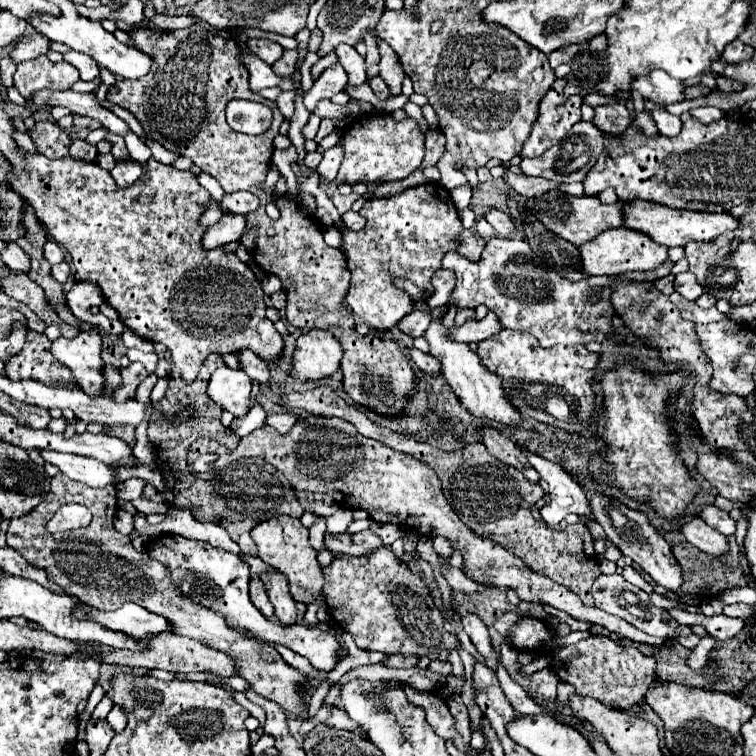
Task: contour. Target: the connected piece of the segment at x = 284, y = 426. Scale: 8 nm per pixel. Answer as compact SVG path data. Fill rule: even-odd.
M287 412L273 413L267 416L266 422L284 435L292 429L298 421L298 417Z

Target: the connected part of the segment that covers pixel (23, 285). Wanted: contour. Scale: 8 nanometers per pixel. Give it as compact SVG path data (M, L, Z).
M8 272L8 276L2 282L2 290L8 296L12 296L14 300L26 304L46 324L56 324L62 330L64 338L76 338L80 334L78 328L74 328L74 326L66 324L64 320L60 320L60 316L48 306L46 298L44 298L44 290L38 284L34 284L28 278L28 274L24 274L24 272Z

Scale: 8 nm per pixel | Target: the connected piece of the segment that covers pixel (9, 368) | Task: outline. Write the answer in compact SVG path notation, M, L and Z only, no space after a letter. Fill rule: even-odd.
M28 332L22 352L12 356L4 368L10 380L38 380L54 388L78 388L76 382L68 382L68 370L52 356L50 340L44 334Z

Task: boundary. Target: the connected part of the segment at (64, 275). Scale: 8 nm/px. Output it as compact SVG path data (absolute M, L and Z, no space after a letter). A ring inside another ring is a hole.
M60 262L60 264L52 266L52 268L50 268L50 276L54 276L54 280L58 280L60 284L64 284L64 282L68 280L68 276L70 276L68 264L66 264L66 262Z

